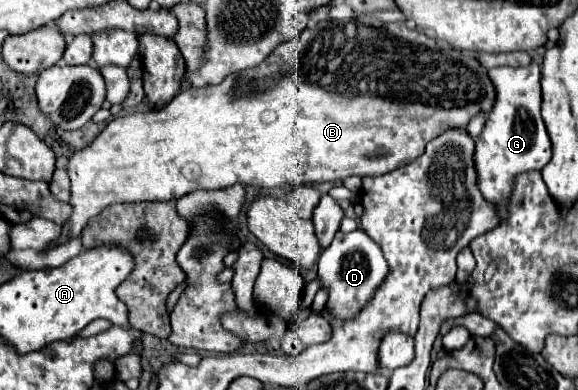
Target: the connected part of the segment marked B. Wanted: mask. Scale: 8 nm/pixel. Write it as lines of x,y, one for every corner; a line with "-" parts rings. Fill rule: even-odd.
359,16
353,20
337,22
337,20
323,20
317,24
309,24
297,38
281,42
259,66
245,68
241,72
229,74
221,84
217,86
201,86
201,88
187,88
179,92
165,108
149,110
145,114
131,114
131,116
117,116
107,124
107,128
95,138
91,146
87,146
81,152
75,152
69,160
69,178
71,178
71,206
73,214
63,224
63,238
77,238
81,236
81,230
85,224
99,216
103,208
117,204
117,202
141,202
141,200
177,200
193,190
199,188
227,188
233,184
245,184
245,186
259,186
259,188
277,188
277,186
303,186
313,182
331,182
331,180
343,180
347,176
381,176
397,166
405,166
419,158
425,152
425,144
437,138
439,134
447,130
459,130
467,128
469,120
479,114
489,114
489,110
495,104
495,86
491,78
487,76
487,70
471,56
461,58
457,50
443,50
437,46
435,40
425,36
423,32
407,28
405,22
393,22
385,24
381,20
373,20
369,16

